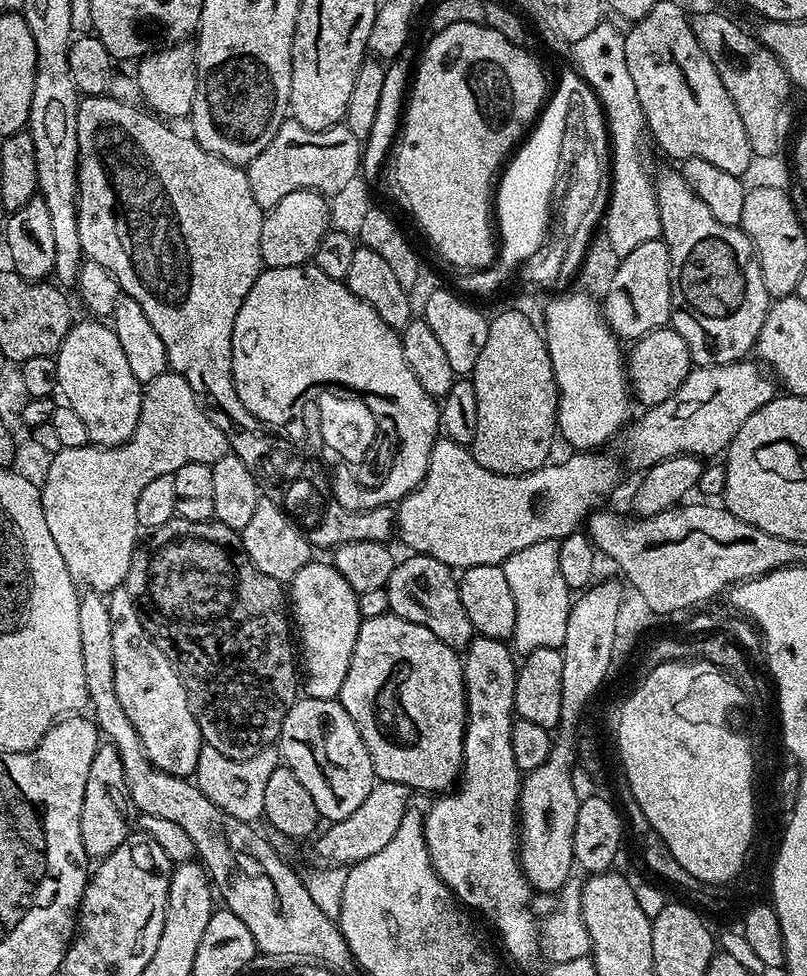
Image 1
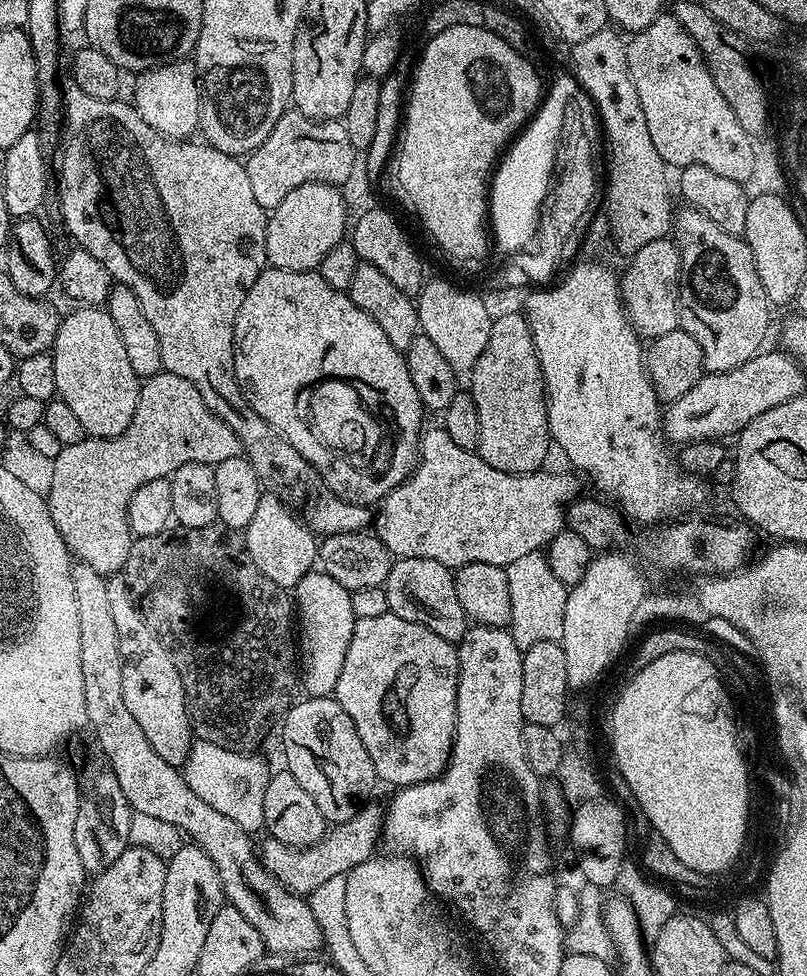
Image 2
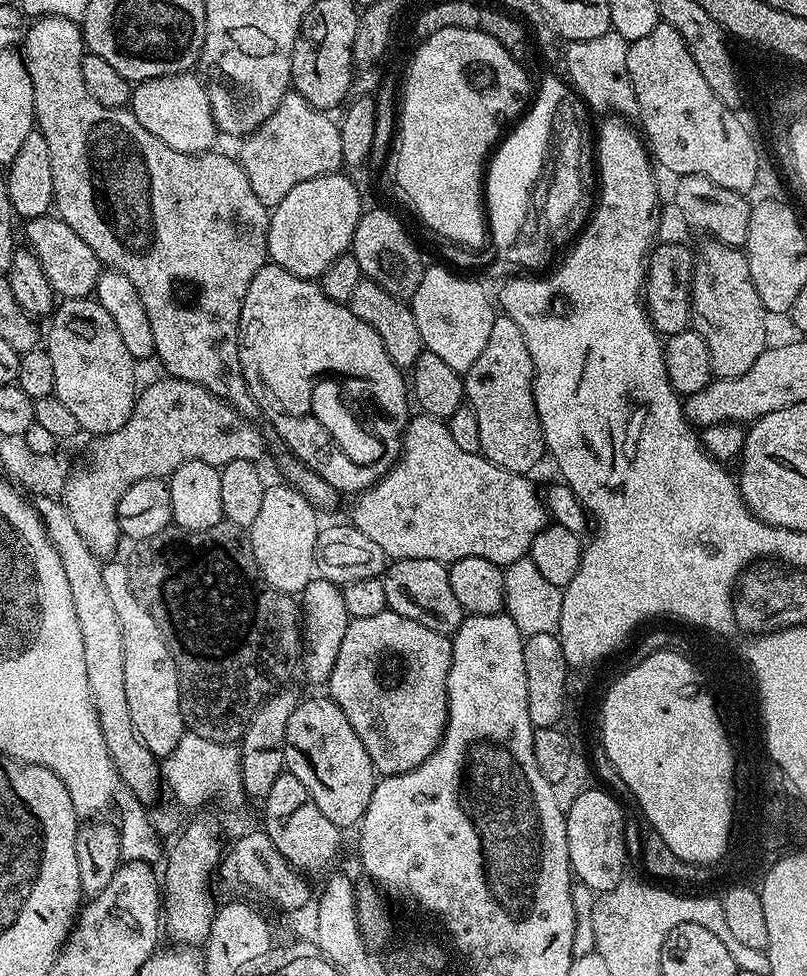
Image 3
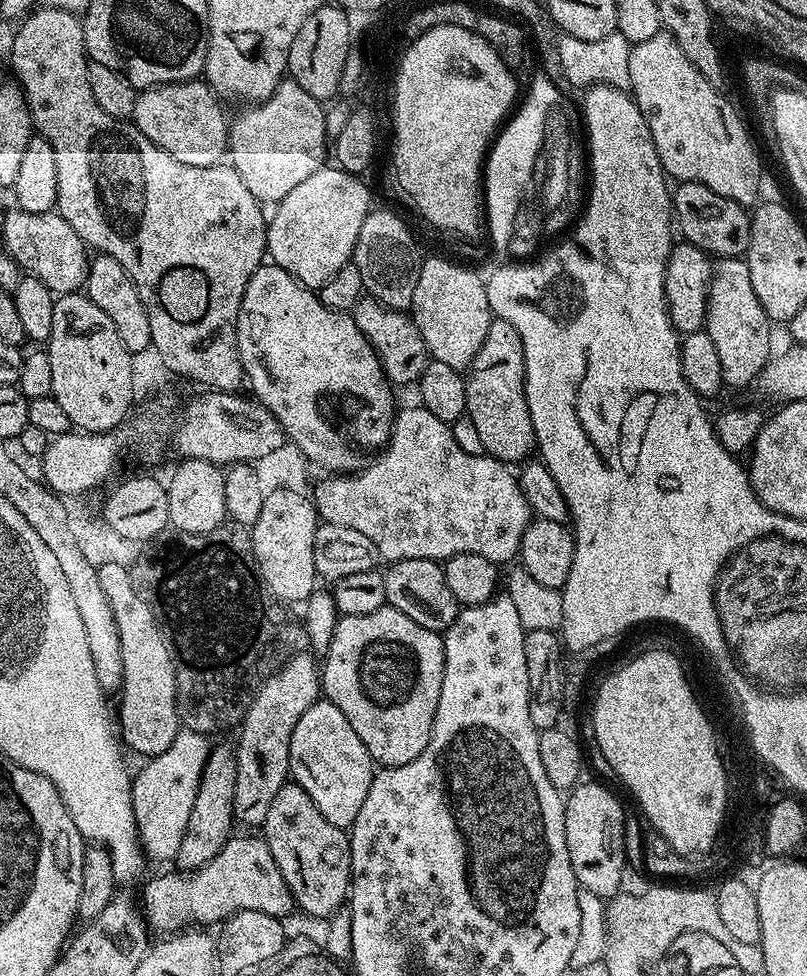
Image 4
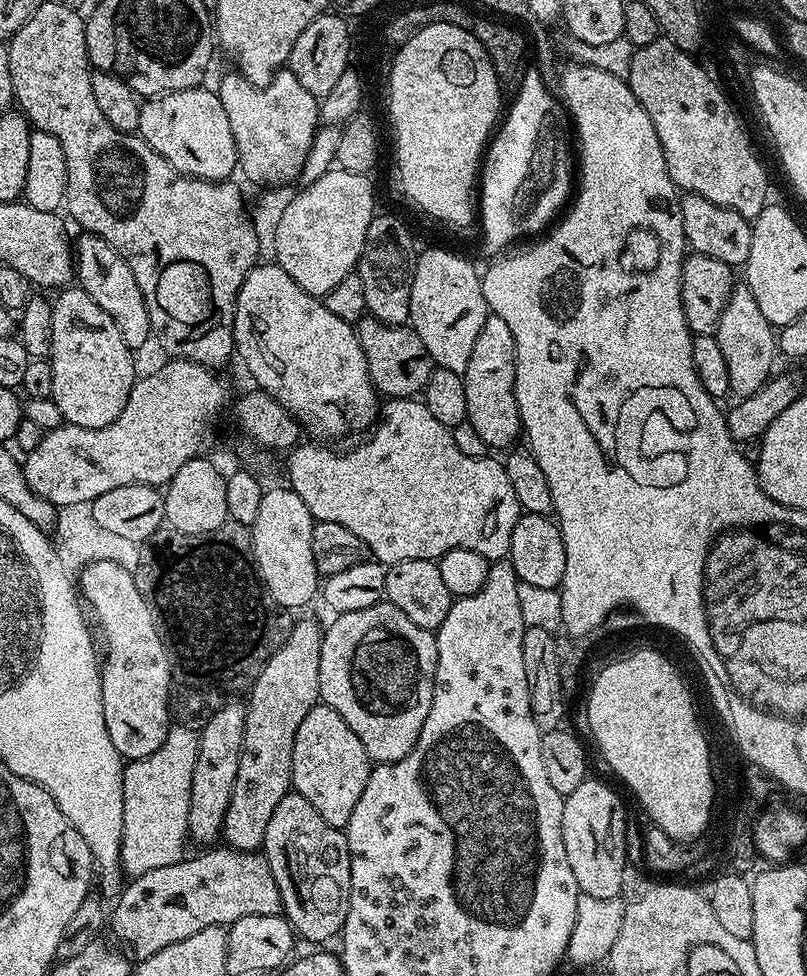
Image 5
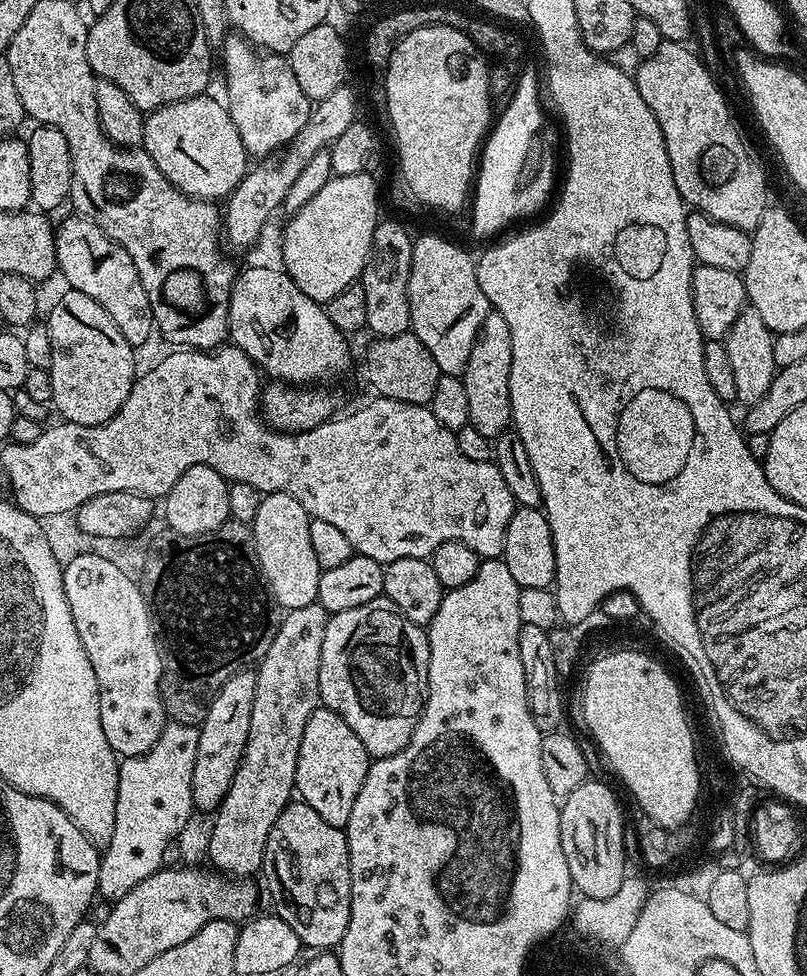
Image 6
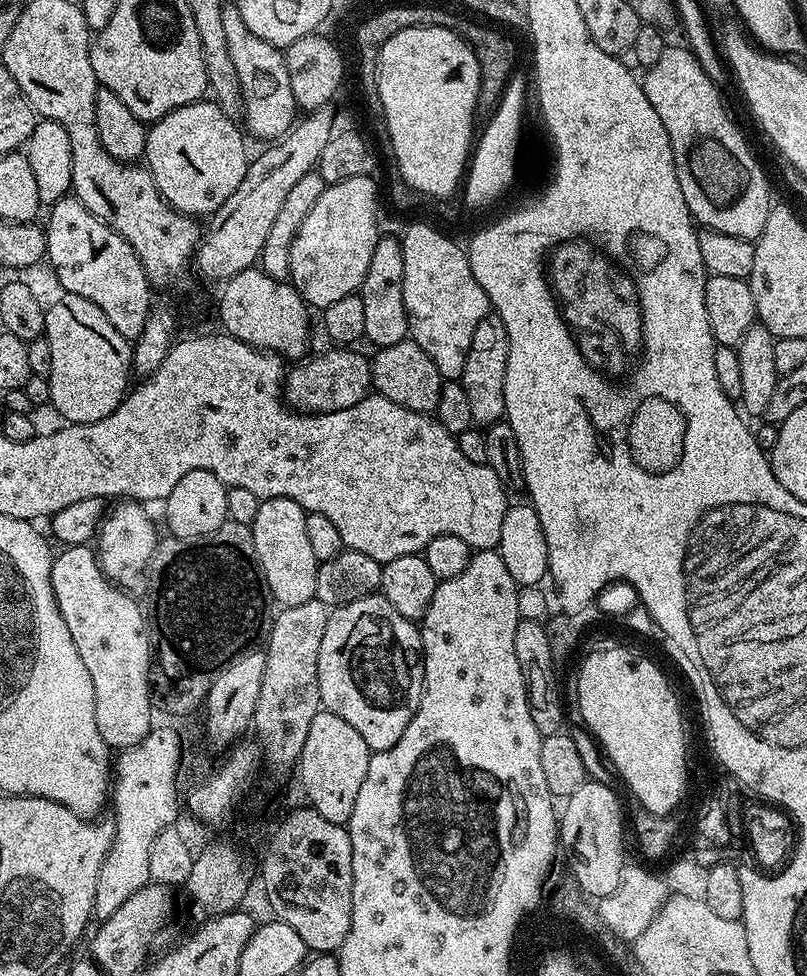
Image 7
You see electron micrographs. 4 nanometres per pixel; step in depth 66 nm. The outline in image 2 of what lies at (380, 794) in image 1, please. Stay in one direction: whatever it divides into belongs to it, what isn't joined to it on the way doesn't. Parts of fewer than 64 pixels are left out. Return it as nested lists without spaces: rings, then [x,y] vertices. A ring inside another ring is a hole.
[[[373,802],[365,803],[346,822],[329,827],[324,839],[308,848],[297,850],[294,846],[283,844],[271,838],[264,838],[258,844],[258,859],[274,879],[296,896],[309,897],[322,882],[330,878],[347,876],[354,866],[362,866],[362,862],[373,859],[377,855],[376,844],[381,843],[384,830],[385,809]]]

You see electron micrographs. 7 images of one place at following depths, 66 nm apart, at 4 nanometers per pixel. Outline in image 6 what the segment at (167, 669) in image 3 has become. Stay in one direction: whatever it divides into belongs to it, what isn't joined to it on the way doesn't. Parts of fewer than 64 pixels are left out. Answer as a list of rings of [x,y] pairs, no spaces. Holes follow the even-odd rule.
[[[91,551],[78,554],[69,564],[63,565],[63,569],[64,593],[66,602],[70,602],[74,630],[78,630],[78,638],[82,638],[90,666],[94,666],[94,678],[98,678],[102,734],[106,734],[106,742],[110,742],[117,757],[145,755],[162,734],[166,713],[164,700],[160,697],[160,686],[164,680],[160,641],[156,639],[156,625],[152,623],[152,614],[144,600],[141,585],[118,565]]]

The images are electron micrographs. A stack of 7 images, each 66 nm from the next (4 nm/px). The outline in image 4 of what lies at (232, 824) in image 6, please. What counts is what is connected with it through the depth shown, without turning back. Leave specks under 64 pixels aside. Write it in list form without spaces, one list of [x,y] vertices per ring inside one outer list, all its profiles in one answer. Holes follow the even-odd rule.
[[[300,650],[280,667],[275,674],[265,682],[252,698],[252,704],[244,713],[244,719],[239,725],[240,741],[234,744],[236,754],[236,785],[234,786],[234,817],[244,824],[263,825],[266,810],[270,810],[270,802],[278,795],[278,790],[289,783],[290,773],[288,759],[290,758],[290,734],[294,726],[298,726],[298,718],[310,706],[321,699],[322,672],[318,667],[318,660],[311,651]]]

